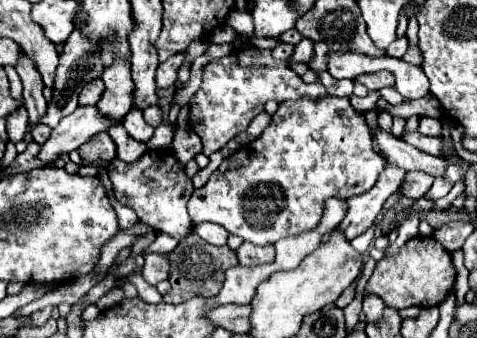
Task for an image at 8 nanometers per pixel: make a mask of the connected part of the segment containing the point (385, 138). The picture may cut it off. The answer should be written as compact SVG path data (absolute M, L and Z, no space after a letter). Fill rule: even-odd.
M371 128L371 136L377 142L379 152L385 156L389 164L397 164L399 168L405 168L405 170L421 170L431 176L443 176L447 166L443 158L421 152L415 146L407 144L405 140L385 132L383 128L375 128L375 130Z

